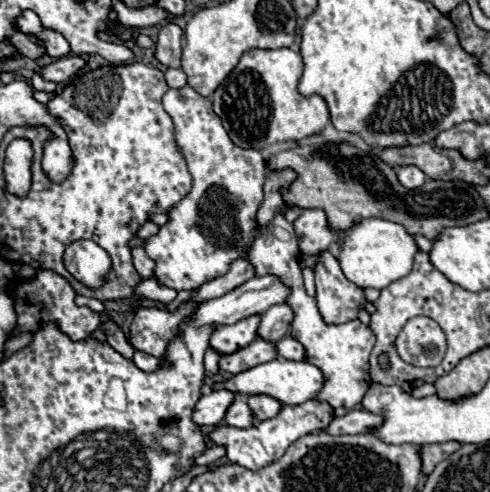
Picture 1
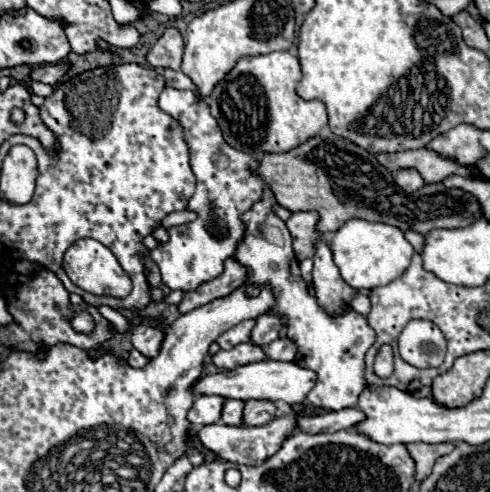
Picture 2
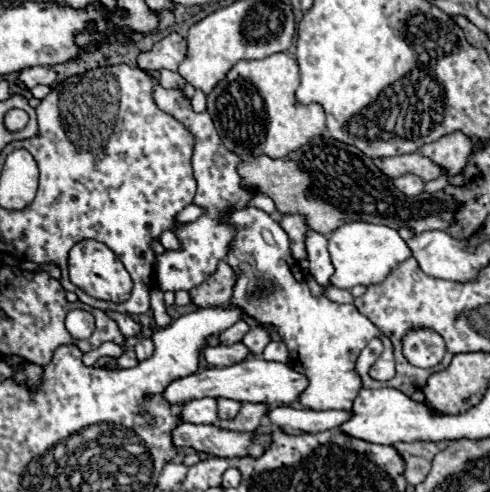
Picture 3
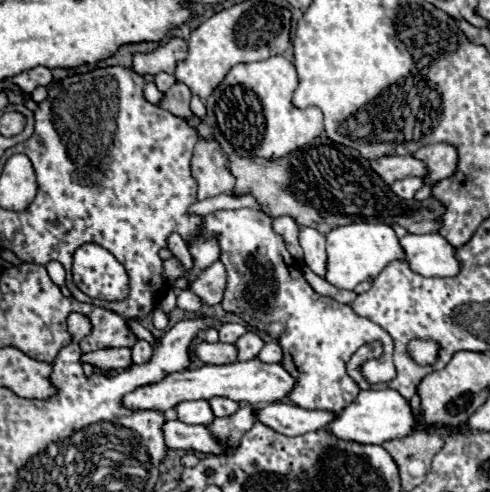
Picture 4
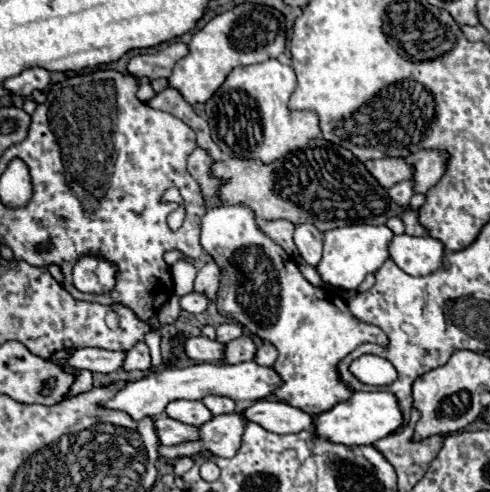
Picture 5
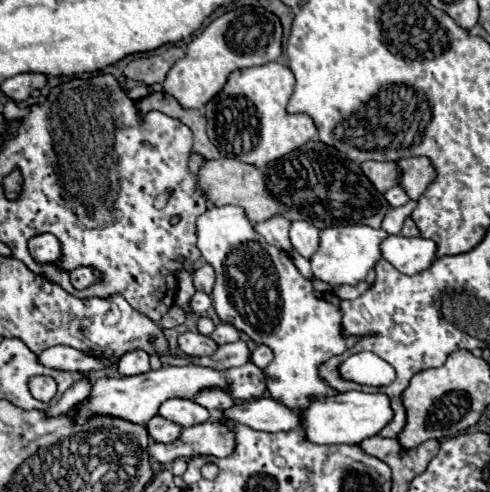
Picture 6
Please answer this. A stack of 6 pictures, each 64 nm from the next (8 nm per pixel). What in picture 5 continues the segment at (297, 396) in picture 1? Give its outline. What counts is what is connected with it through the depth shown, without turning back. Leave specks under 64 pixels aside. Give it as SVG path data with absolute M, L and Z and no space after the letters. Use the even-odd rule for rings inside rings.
M254 360L244 362L244 364L192 364L186 368L178 366L162 366L158 370L150 370L144 376L136 380L128 380L122 390L118 390L108 402L104 402L104 408L110 410L122 410L126 412L132 420L142 420L142 418L156 418L164 413L166 404L172 400L202 400L208 394L218 394L218 396L228 396L232 400L264 400L272 396L274 388L280 384L280 378L272 368L258 366Z

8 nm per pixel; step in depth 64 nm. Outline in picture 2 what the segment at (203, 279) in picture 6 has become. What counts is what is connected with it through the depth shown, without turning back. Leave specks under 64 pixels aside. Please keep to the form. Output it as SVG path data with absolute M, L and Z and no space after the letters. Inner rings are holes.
M228 258L224 262L224 272L204 284L200 284L200 288L186 292L184 300L178 304L178 310L184 314L184 312L200 308L212 300L224 298L224 296L232 294L238 286L242 286L244 280L246 280L246 268L242 264L236 264L236 260Z

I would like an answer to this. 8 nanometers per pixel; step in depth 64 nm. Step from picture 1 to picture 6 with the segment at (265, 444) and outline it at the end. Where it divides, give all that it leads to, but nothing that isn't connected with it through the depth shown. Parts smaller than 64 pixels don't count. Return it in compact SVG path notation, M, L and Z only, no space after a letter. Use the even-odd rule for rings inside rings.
M154 416L146 422L146 430L152 440L156 442L172 442L180 434L180 426L172 424L170 420L164 420L162 416Z

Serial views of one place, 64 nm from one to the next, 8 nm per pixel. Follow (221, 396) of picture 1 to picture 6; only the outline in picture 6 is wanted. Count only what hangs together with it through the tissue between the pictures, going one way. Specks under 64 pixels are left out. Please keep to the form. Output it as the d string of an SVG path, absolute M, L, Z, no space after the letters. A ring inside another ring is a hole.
M184 398L166 400L160 406L158 414L162 418L166 418L166 420L178 424L178 426L182 426L182 428L202 424L202 422L206 422L210 418L210 412L204 406L200 406L200 404L192 402L192 400L184 400Z

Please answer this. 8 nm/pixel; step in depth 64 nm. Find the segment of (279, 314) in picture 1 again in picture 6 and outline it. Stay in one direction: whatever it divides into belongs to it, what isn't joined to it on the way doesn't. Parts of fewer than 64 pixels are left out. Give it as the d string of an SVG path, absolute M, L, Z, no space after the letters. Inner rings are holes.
M238 340L234 344L218 346L218 350L212 356L198 356L198 358L192 358L192 360L198 366L208 366L208 368L214 368L214 370L228 370L228 368L234 368L234 366L246 364L248 356L250 356L250 352L248 352L246 342Z

